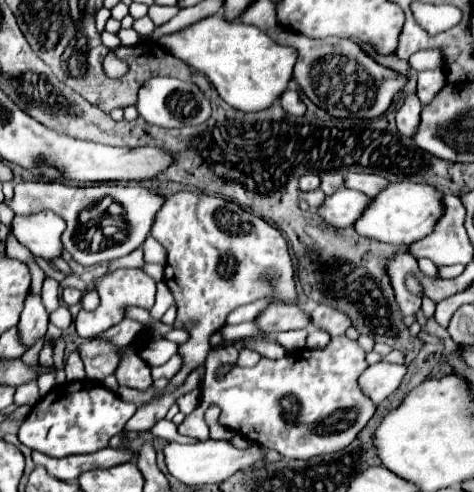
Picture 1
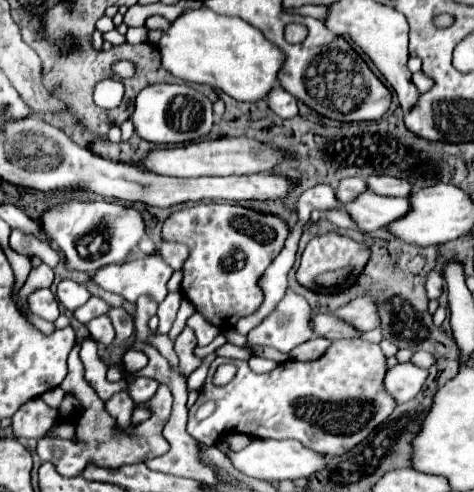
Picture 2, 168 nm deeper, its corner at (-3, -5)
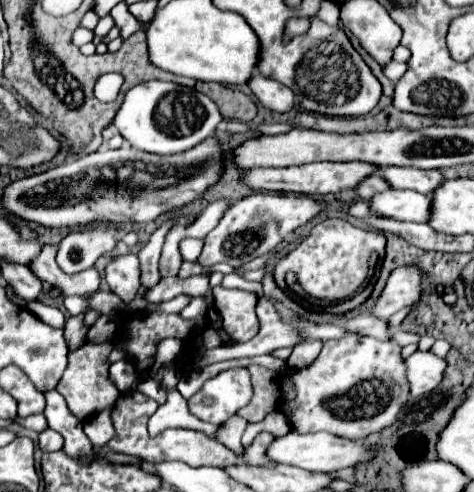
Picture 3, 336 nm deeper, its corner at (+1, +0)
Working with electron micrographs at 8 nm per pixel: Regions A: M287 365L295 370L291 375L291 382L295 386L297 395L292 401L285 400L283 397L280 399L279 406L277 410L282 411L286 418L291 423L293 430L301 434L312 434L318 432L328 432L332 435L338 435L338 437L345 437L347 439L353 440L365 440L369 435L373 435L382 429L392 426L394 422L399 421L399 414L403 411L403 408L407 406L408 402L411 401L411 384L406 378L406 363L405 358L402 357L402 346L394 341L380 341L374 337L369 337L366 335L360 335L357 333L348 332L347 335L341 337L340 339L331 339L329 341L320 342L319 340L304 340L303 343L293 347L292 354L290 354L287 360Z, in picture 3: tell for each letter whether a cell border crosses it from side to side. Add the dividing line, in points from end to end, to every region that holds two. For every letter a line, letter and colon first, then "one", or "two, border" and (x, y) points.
A: two, border (323, 342), (320, 352), (313, 361), (295, 371)

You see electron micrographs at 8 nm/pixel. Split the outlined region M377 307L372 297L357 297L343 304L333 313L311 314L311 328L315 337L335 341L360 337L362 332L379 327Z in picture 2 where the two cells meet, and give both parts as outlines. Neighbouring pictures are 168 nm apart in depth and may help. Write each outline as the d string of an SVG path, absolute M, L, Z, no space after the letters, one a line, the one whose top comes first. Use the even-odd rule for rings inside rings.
M372 297L352 299L333 311L333 315L360 333L374 330L379 327L380 323L380 319L377 319L377 307Z
M333 313L311 314L311 328L315 337L335 341L341 338L360 337L360 332L352 329L346 322L339 321Z

